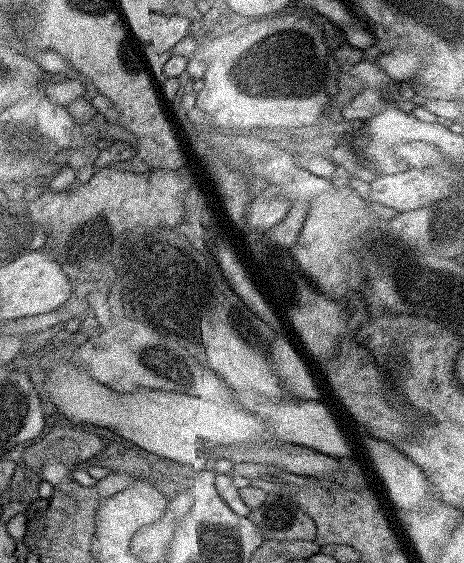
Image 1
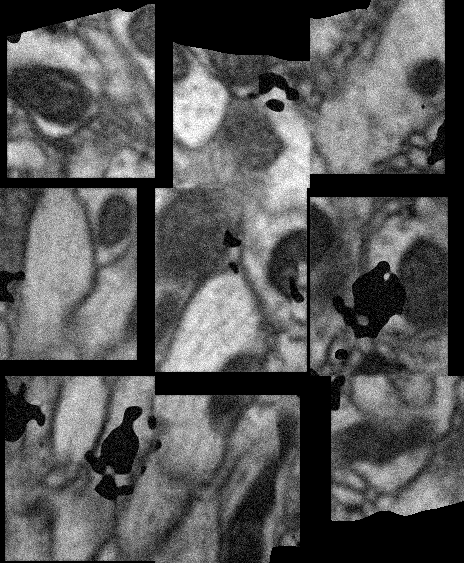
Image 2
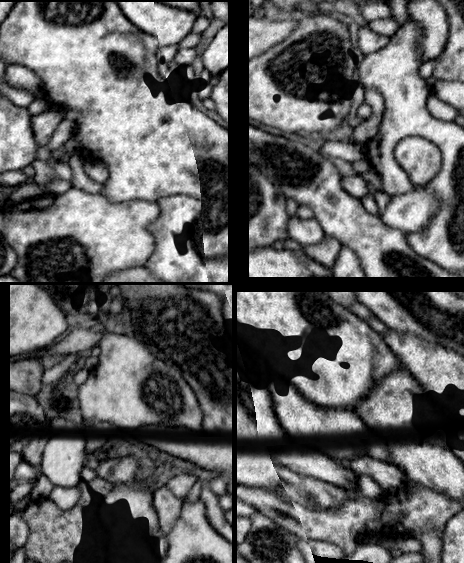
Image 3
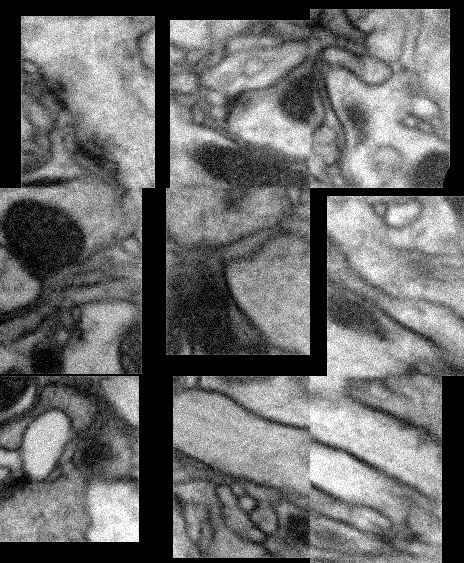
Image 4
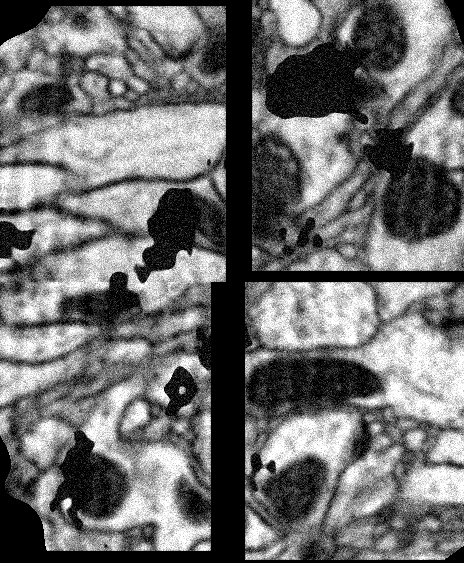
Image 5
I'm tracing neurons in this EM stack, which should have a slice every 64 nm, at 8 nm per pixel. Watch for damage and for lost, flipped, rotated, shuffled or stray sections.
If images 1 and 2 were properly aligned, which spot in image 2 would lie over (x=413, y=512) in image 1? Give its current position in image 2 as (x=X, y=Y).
(x=52, y=556)

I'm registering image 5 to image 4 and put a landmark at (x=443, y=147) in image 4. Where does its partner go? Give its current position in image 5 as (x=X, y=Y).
(x=104, y=522)

